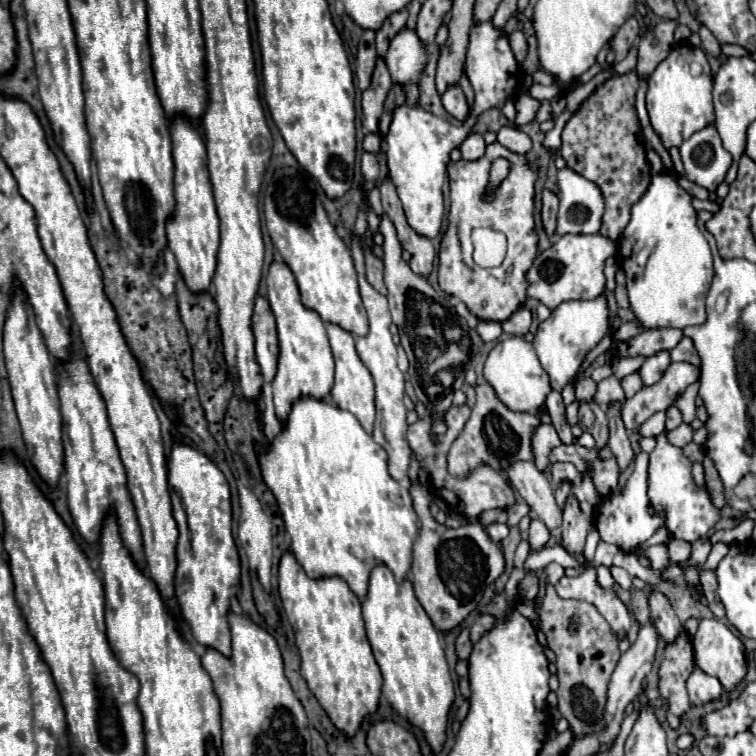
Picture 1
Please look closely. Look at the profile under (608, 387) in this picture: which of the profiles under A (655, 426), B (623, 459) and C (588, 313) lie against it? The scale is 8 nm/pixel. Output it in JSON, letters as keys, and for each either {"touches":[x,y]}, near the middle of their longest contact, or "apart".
{"A":"apart","B":{"touches":[612,403]},"C":"apart"}

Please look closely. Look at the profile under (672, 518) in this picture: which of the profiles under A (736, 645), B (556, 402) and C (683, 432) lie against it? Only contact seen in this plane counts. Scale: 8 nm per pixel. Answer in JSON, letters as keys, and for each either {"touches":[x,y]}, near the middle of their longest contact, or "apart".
{"A":"apart","B":"apart","C":{"touches":[670,442]}}

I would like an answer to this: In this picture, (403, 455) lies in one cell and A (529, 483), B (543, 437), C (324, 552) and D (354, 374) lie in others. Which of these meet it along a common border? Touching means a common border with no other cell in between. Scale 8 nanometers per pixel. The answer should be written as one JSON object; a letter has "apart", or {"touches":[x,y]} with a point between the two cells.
{"A":"apart","B":"apart","C":{"touches":[387,460]},"D":{"touches":[373,382]}}

